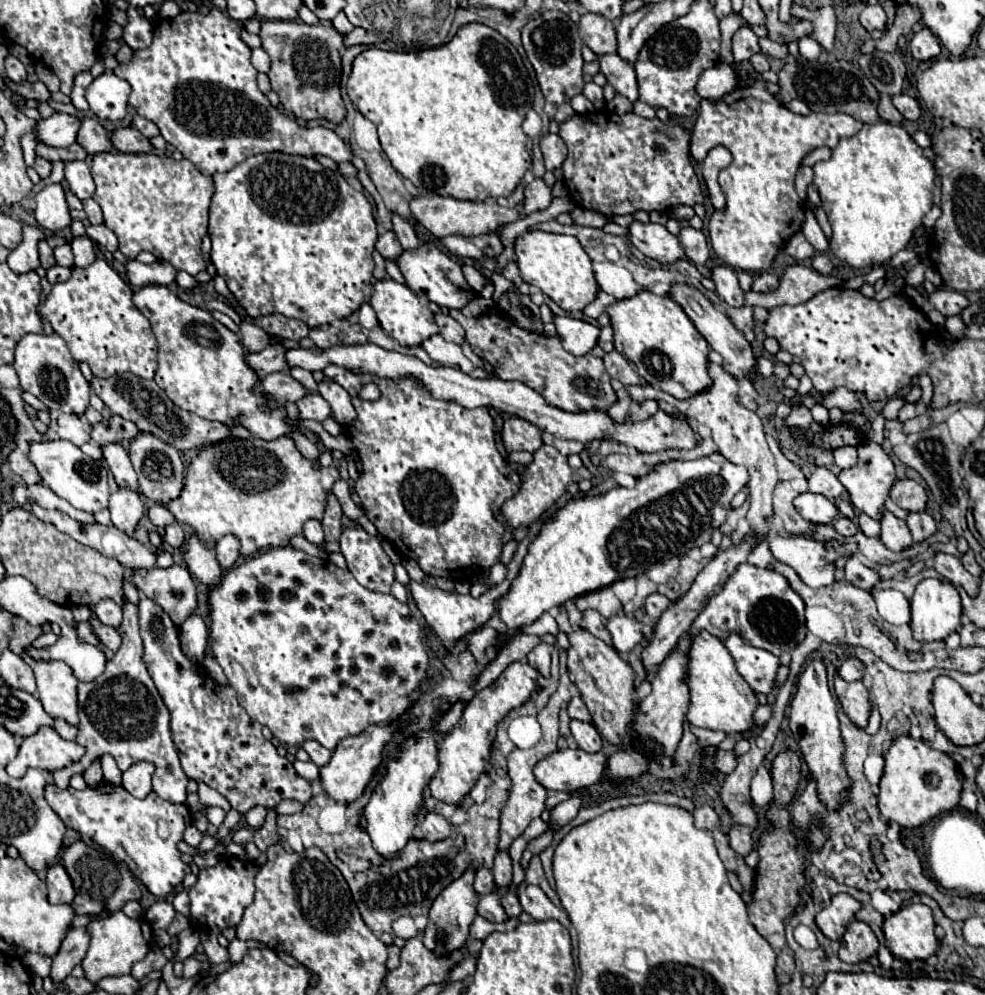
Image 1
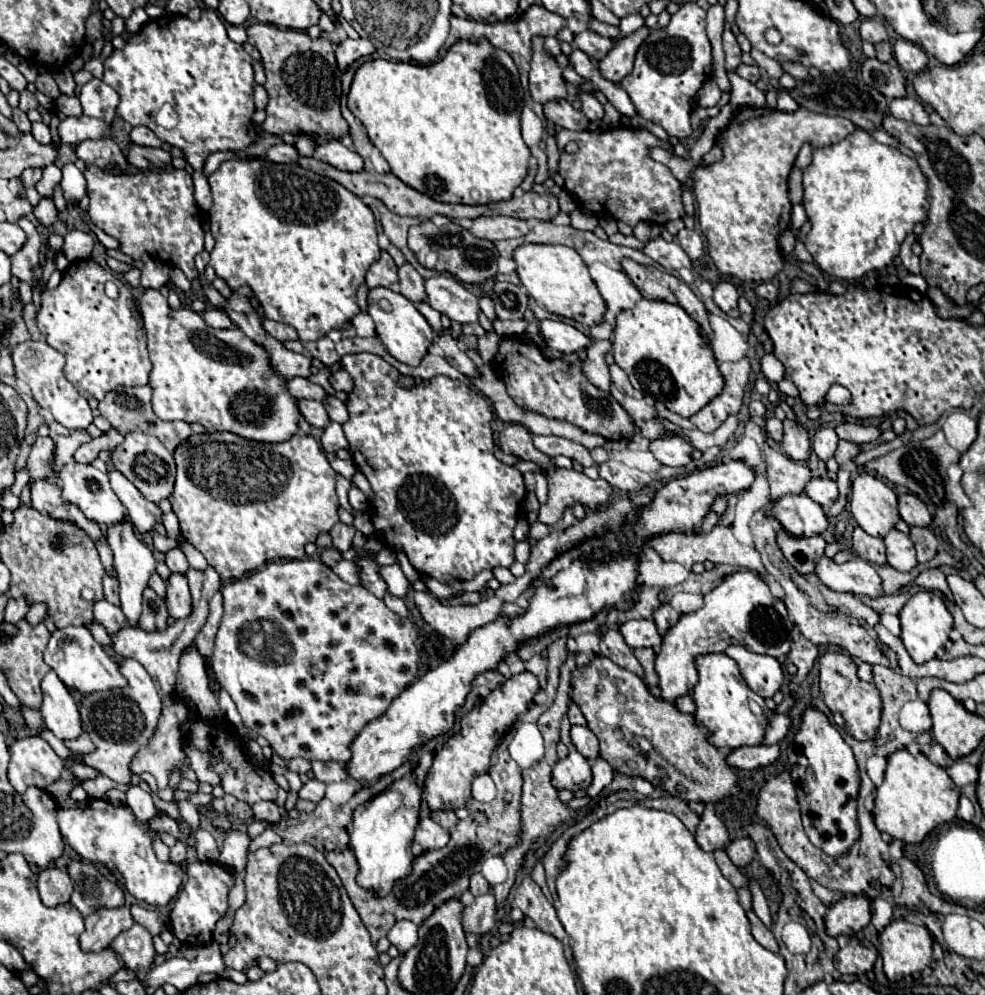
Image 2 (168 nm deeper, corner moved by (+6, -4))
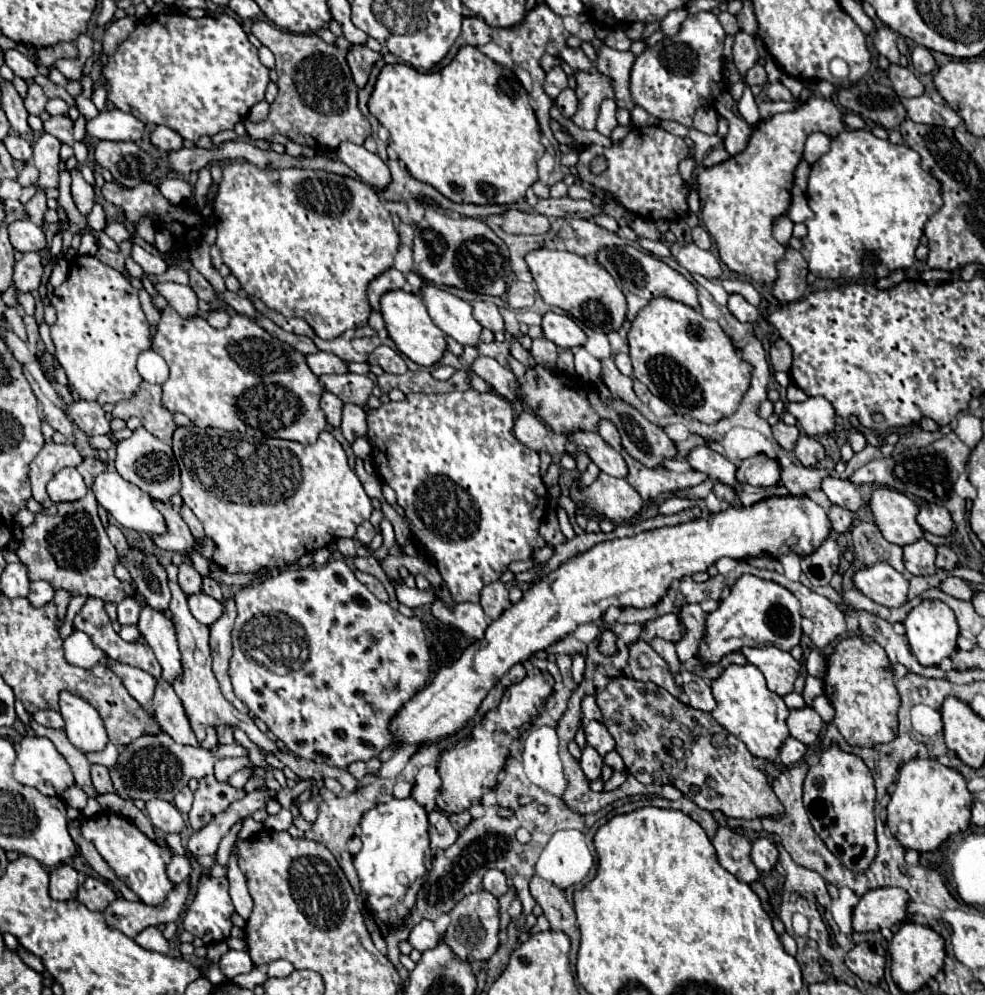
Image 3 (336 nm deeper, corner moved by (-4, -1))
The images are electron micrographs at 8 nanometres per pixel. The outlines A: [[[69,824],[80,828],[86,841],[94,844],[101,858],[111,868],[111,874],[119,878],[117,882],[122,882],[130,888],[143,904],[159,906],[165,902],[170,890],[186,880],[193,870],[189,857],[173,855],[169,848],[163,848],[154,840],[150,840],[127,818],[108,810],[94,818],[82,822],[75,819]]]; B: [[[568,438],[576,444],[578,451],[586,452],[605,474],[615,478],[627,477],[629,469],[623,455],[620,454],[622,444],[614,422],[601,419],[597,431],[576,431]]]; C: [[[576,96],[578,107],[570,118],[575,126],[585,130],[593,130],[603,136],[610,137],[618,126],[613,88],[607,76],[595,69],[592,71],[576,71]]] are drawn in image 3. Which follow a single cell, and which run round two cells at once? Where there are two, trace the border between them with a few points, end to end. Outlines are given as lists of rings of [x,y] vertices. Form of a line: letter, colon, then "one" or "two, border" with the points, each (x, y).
A: two, border (173, 855), (165, 870), (166, 876), (175, 885)
B: two, border (597, 431), (611, 446), (619, 451)
C: two, border (613, 98), (607, 97), (600, 104), (595, 121), (596, 127)

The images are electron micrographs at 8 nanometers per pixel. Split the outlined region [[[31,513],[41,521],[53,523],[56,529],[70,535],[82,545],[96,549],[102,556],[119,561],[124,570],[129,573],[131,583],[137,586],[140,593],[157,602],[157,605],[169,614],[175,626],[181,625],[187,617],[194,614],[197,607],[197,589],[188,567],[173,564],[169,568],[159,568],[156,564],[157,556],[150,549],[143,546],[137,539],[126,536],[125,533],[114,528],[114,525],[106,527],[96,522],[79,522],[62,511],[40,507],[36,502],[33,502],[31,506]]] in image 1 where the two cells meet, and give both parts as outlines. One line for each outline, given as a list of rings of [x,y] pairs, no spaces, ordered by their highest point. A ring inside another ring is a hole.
[[[33,502],[31,506],[31,513],[41,521],[53,523],[56,529],[70,535],[70,537],[73,537],[75,541],[79,541],[82,545],[96,549],[102,556],[119,561],[127,573],[136,572],[137,569],[150,570],[158,567],[156,564],[157,556],[150,549],[143,546],[137,539],[126,536],[125,533],[114,528],[114,525],[106,527],[96,522],[79,522],[62,511],[40,507],[36,502]]]
[[[173,564],[169,568],[137,569],[129,573],[140,593],[157,602],[175,626],[181,625],[197,607],[197,589],[188,567]]]

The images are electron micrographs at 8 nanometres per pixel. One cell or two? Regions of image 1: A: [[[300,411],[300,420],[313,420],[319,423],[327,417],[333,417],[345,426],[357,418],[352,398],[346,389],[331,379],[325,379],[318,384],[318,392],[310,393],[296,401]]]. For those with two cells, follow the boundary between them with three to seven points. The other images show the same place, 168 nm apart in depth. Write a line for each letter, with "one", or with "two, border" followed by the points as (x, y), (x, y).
A: two, border (318, 392), (330, 407), (332, 415)

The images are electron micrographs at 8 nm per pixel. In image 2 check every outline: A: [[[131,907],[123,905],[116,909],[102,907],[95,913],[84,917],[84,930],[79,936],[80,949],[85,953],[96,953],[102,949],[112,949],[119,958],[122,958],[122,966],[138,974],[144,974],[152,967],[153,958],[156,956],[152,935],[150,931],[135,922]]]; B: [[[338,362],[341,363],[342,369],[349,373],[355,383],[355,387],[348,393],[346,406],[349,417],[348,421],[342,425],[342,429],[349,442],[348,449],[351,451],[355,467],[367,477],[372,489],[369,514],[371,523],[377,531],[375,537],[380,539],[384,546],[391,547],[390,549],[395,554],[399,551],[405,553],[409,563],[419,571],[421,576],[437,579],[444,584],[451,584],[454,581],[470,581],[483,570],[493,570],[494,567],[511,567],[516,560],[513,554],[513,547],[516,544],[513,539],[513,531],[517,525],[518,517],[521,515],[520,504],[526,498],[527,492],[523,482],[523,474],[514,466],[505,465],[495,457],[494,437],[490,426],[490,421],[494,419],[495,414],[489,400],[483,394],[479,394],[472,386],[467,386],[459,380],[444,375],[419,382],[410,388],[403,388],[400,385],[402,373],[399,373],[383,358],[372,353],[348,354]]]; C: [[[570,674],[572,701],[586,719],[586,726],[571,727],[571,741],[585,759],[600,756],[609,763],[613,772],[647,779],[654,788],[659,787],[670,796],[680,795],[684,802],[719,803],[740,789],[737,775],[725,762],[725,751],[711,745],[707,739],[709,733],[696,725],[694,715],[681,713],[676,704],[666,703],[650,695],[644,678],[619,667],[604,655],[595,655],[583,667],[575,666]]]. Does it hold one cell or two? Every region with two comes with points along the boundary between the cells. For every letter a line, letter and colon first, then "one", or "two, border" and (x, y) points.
A: two, border (136, 922), (123, 930), (108, 945), (109, 947)
B: one
C: two, border (585, 726), (598, 740), (599, 755)

